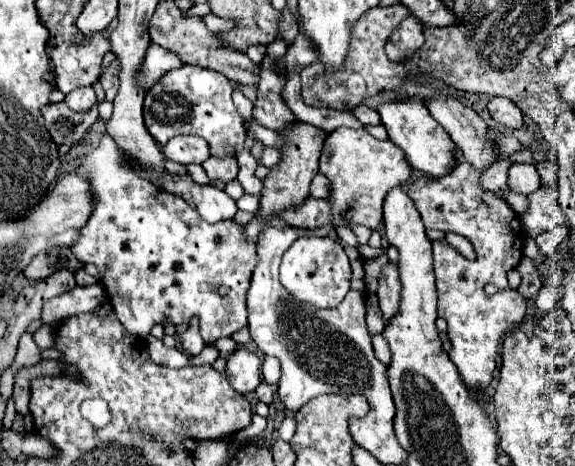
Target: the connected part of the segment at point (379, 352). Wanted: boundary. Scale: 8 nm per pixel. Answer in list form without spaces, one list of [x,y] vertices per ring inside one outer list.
[[[374,335],[374,337],[372,337],[372,343],[374,343],[374,353],[376,353],[376,357],[388,367],[392,353],[390,353],[390,349],[388,349],[386,339],[384,339],[382,335]]]

